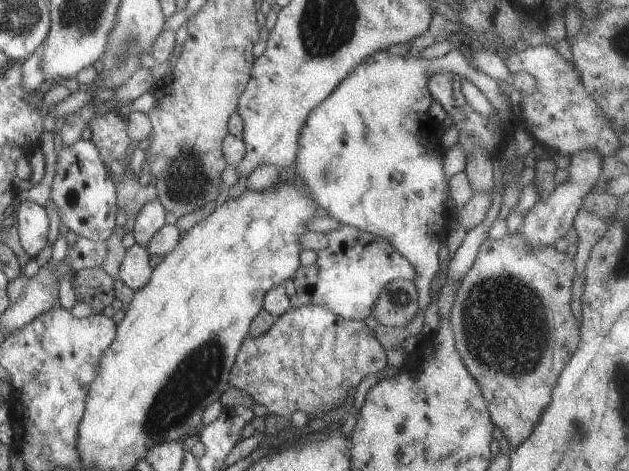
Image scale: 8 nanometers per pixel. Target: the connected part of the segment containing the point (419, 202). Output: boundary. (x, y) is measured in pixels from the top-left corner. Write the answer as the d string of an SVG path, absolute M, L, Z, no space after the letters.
M455 46L449 54L443 56L442 58L437 58L434 60L426 60L422 58L414 58L411 55L407 56L397 56L390 54L387 51L380 51L367 56L362 62L359 62L353 70L349 70L349 73L340 84L337 84L337 87L323 102L317 104L313 110L309 112L303 128L301 128L301 134L299 134L299 150L297 150L296 157L296 180L297 182L304 187L309 194L309 198L313 198L317 207L326 209L328 211L327 216L339 220L344 226L353 226L357 230L361 230L367 235L373 235L377 238L385 238L387 242L391 242L391 246L395 248L396 252L399 252L410 264L413 264L413 267L417 270L417 276L412 282L415 284L415 287L419 290L419 306L421 310L427 309L430 303L430 289L431 282L435 278L435 275L440 269L439 262L439 250L441 250L442 245L445 244L447 240L447 235L450 230L450 221L451 213L448 212L446 205L447 198L450 195L450 185L449 177L446 176L443 170L443 160L445 156L445 150L438 139L438 136L435 132L435 120L430 116L429 108L432 102L432 95L429 91L427 82L429 81L429 76L433 72L455 72L455 74L465 77L470 82L473 82L482 92L485 94L488 102L492 105L494 110L499 110L500 123L509 128L510 122L513 118L513 110L511 109L510 104L510 94L505 94L499 86L499 82L485 74L485 72L480 72L478 69L469 66L467 59L463 56L462 48Z

